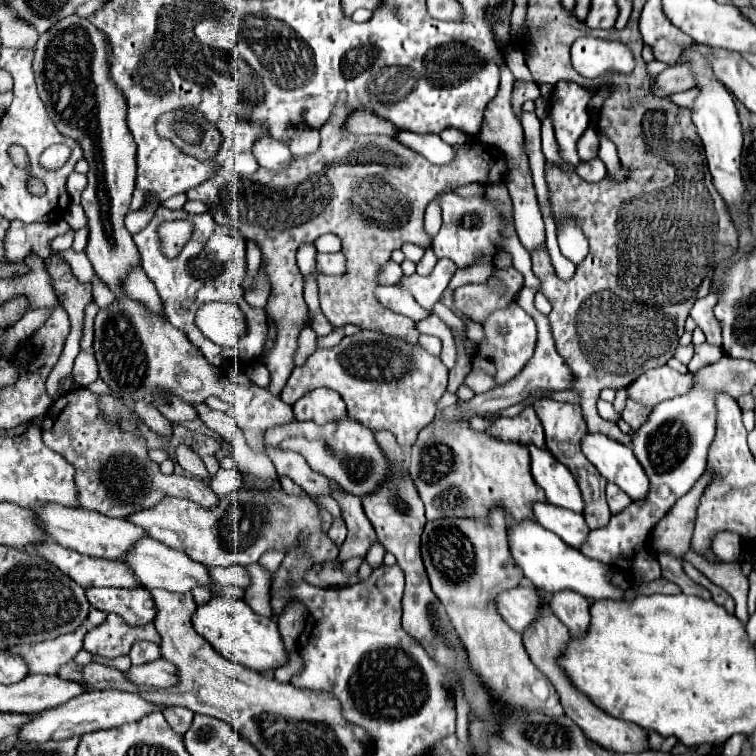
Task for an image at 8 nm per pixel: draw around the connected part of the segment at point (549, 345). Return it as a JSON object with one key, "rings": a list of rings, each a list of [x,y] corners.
{"rings":[[[521,288],[515,302],[527,312],[533,316],[535,324],[537,324],[537,332],[539,332],[539,338],[537,338],[537,348],[535,348],[535,354],[533,358],[529,360],[529,364],[523,368],[521,374],[517,374],[511,382],[507,382],[505,386],[495,386],[483,394],[475,394],[469,402],[463,402],[463,400],[457,400],[457,408],[461,408],[465,414],[473,412],[473,414],[493,414],[493,412],[499,412],[499,410],[505,410],[513,404],[519,404],[523,402],[525,398],[531,396],[533,390],[571,390],[571,384],[575,382],[569,366],[565,364],[565,360],[557,354],[555,350],[555,342],[553,336],[551,336],[551,326],[549,326],[549,320],[545,314],[541,314],[535,304],[535,292],[529,290],[529,288]]]}

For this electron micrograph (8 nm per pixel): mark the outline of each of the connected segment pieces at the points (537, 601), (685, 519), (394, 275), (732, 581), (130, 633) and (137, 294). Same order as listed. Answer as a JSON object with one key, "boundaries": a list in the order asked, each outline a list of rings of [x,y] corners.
{"boundaries":[[[[523,584],[499,594],[497,600],[499,614],[515,630],[525,632],[539,616],[541,610],[541,592],[535,586]]],[[[705,470],[703,476],[695,482],[695,486],[681,496],[673,508],[663,516],[655,526],[655,550],[667,548],[667,552],[675,556],[683,556],[689,550],[693,526],[695,526],[695,512],[699,506],[699,498],[703,496],[705,488],[717,478],[713,470]]],[[[391,260],[387,266],[383,266],[381,276],[383,276],[383,280],[401,280],[401,276],[403,276],[401,274],[401,266]]],[[[687,552],[685,560],[689,560],[711,582],[715,582],[717,586],[721,586],[723,590],[727,590],[733,596],[733,600],[737,604],[735,616],[743,624],[747,624],[747,620],[749,620],[749,614],[747,614],[747,590],[749,590],[749,582],[745,578],[745,574],[741,572],[741,562],[709,562],[702,556],[697,556],[695,552]]],[[[109,614],[101,626],[85,634],[83,648],[91,654],[115,658],[115,656],[127,656],[131,646],[145,638],[147,638],[147,628],[129,626],[121,616]]],[[[131,268],[131,276],[125,276],[123,290],[127,292],[127,296],[149,304],[153,312],[159,312],[163,316],[163,304],[159,304],[159,294],[155,292],[155,286],[151,284],[151,280],[147,280],[147,274],[141,268]]]]}

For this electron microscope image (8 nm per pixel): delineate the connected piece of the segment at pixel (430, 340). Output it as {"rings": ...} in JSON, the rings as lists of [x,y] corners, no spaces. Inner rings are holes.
{"rings":[[[423,334],[423,336],[419,336],[419,344],[421,344],[429,354],[439,356],[439,352],[441,352],[441,340],[439,340],[437,336],[427,336],[427,334]]]}

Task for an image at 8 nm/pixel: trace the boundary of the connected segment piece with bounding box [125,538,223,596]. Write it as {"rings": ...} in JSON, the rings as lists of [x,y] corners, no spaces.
{"rings":[[[143,538],[139,544],[135,544],[135,548],[129,552],[129,556],[125,556],[125,562],[131,564],[131,570],[135,572],[137,580],[149,590],[163,588],[169,592],[183,594],[183,592],[191,592],[195,586],[205,586],[211,590],[213,596],[223,594],[223,590],[219,586],[215,586],[215,582],[209,576],[209,570],[203,564],[195,564],[195,560],[191,560],[185,552],[173,550],[153,538]]]}

